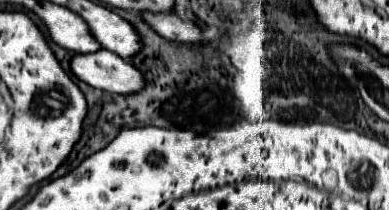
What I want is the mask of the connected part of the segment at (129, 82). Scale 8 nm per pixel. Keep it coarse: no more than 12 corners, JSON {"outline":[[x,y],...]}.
{"outline":[[112,51],[76,53],[70,73],[108,93],[140,89],[140,71]]}

